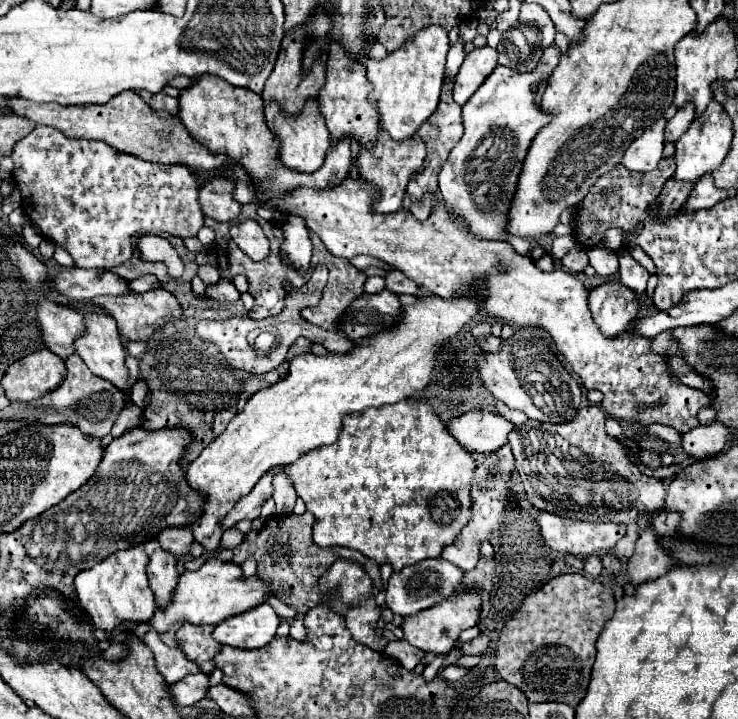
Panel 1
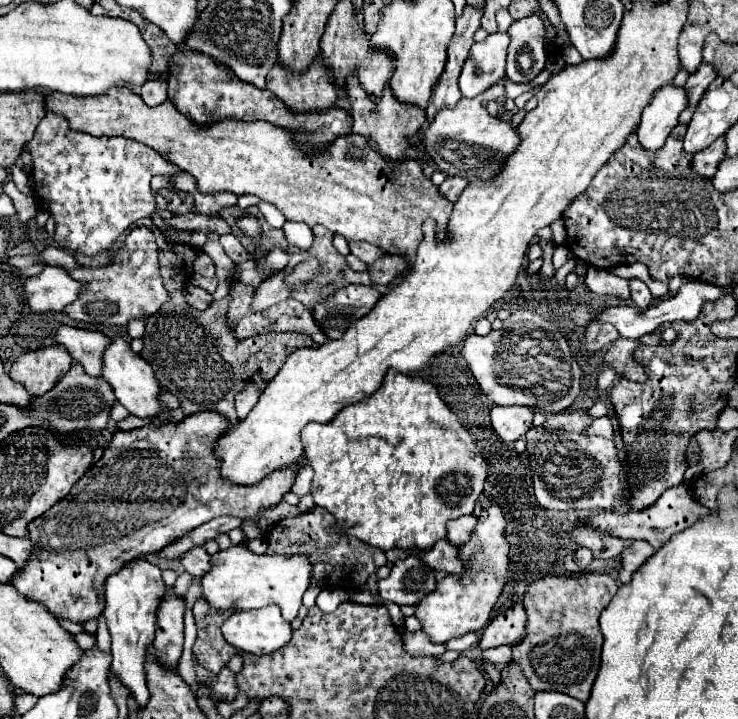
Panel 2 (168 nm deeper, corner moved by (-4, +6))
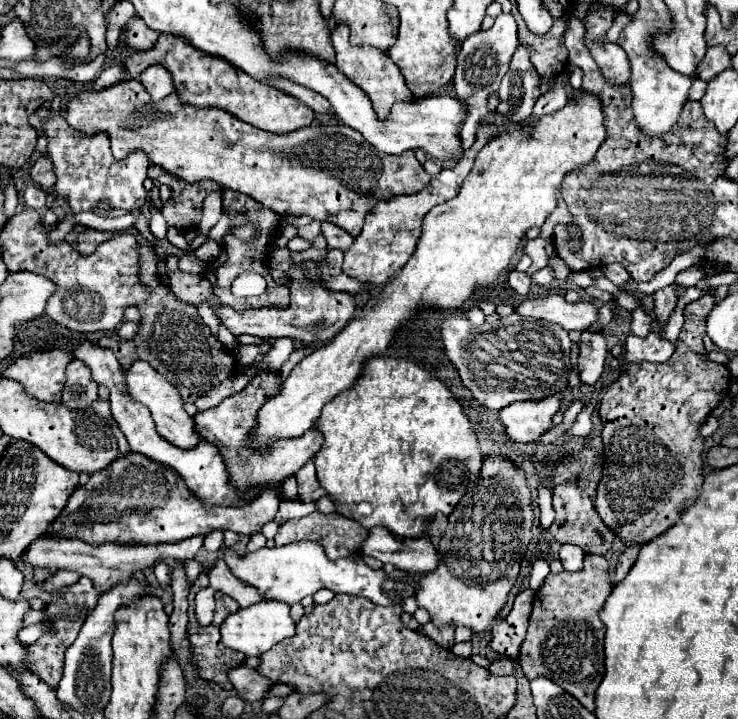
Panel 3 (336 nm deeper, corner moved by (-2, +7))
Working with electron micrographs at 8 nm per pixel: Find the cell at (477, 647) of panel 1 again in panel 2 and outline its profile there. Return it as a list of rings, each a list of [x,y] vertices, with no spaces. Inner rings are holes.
[[[515,603],[513,609],[497,615],[487,629],[483,631],[481,649],[491,649],[499,645],[515,645],[523,639],[525,633],[525,623],[527,623],[527,613],[523,609],[523,603]]]

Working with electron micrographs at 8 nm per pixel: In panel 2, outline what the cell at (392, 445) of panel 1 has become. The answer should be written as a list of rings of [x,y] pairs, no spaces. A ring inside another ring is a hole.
[[[395,369],[385,373],[385,381],[375,395],[343,407],[325,425],[309,423],[301,439],[305,457],[315,469],[311,487],[315,505],[333,513],[349,537],[363,539],[383,551],[395,547],[431,549],[435,541],[445,539],[447,521],[473,513],[487,479],[487,461],[475,447],[469,429],[443,403],[437,389],[423,377],[405,375]]]

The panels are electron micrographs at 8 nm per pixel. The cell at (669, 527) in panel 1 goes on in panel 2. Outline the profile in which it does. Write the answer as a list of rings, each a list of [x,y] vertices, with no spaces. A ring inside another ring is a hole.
[[[679,485],[679,487],[671,487],[667,489],[659,501],[645,509],[645,511],[637,511],[637,513],[601,513],[597,517],[591,517],[587,519],[585,523],[591,525],[591,527],[599,527],[601,531],[605,533],[611,533],[615,537],[621,537],[621,539],[643,539],[647,543],[651,543],[653,549],[659,549],[661,545],[665,545],[669,541],[671,535],[691,527],[699,517],[701,517],[701,507],[695,497],[691,497],[691,489],[687,485]]]

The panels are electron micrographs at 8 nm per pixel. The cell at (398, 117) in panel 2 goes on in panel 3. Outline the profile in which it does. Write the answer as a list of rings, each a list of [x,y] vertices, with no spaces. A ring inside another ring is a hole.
[[[339,24],[331,30],[331,42],[337,52],[337,62],[335,62],[337,70],[343,72],[355,86],[359,86],[369,96],[379,120],[387,120],[393,104],[413,102],[413,94],[405,86],[405,80],[403,80],[399,68],[389,60],[387,52],[381,52],[381,50],[369,48],[369,46],[351,46],[349,44],[349,28],[345,24]]]

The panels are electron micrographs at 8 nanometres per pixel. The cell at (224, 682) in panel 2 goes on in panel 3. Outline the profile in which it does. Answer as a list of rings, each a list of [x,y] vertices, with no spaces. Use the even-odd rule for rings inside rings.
[[[247,666],[231,668],[227,676],[229,676],[237,696],[243,698],[245,702],[261,700],[263,694],[267,692],[267,688],[271,686],[269,680],[265,680],[263,676],[257,676],[257,672],[253,668],[247,668]]]

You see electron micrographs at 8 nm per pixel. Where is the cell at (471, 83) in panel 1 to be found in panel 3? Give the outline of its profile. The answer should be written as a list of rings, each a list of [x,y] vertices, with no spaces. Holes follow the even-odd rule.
[[[501,14],[495,18],[493,28],[477,32],[473,36],[469,36],[469,40],[465,40],[465,44],[461,46],[461,52],[457,54],[457,68],[455,68],[455,76],[453,76],[453,86],[457,92],[457,98],[463,100],[469,108],[469,116],[467,120],[473,124],[479,124],[485,116],[487,116],[487,98],[491,92],[499,90],[501,78],[505,76],[507,68],[509,68],[509,60],[513,56],[513,52],[517,50],[517,22],[511,14]]]

